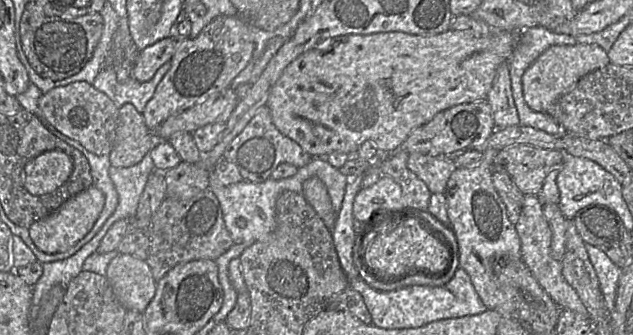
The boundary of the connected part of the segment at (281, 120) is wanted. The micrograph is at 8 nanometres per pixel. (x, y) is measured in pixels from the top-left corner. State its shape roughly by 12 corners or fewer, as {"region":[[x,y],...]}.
{"region":[[521,31],[348,34],[267,100],[313,157],[486,101]]}

